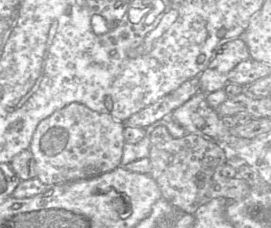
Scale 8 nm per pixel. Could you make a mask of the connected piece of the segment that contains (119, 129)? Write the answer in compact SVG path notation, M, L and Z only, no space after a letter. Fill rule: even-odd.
M71 103L55 111L38 124L30 144L30 151L35 158L37 178L47 186L53 186L90 179L122 166L123 147L126 143L125 126L126 122L117 121L110 115L93 111L80 103Z

